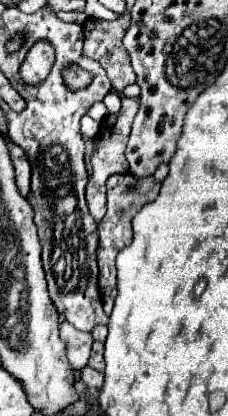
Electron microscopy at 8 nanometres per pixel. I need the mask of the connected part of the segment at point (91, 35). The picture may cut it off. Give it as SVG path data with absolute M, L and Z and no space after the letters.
M119 16L113 22L89 18L83 24L85 30L83 56L93 58L103 66L115 92L121 92L125 86L135 82L135 72L131 68L129 54L121 44L129 24L131 24L129 16Z

